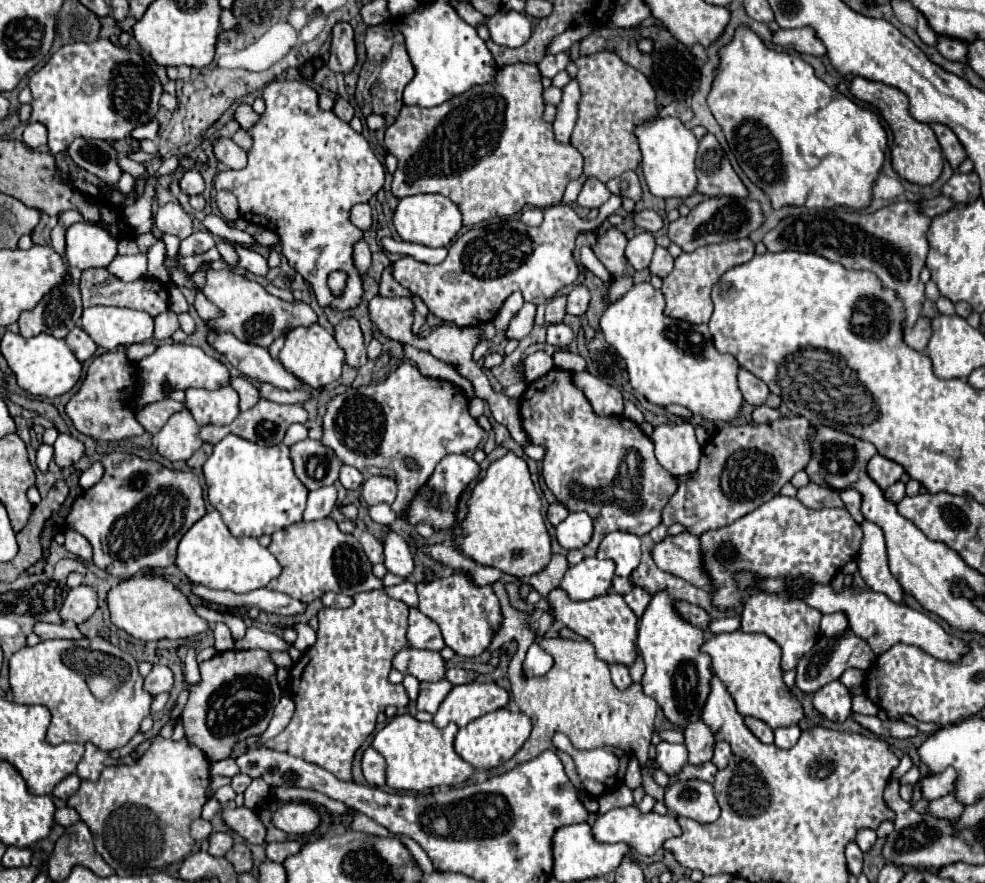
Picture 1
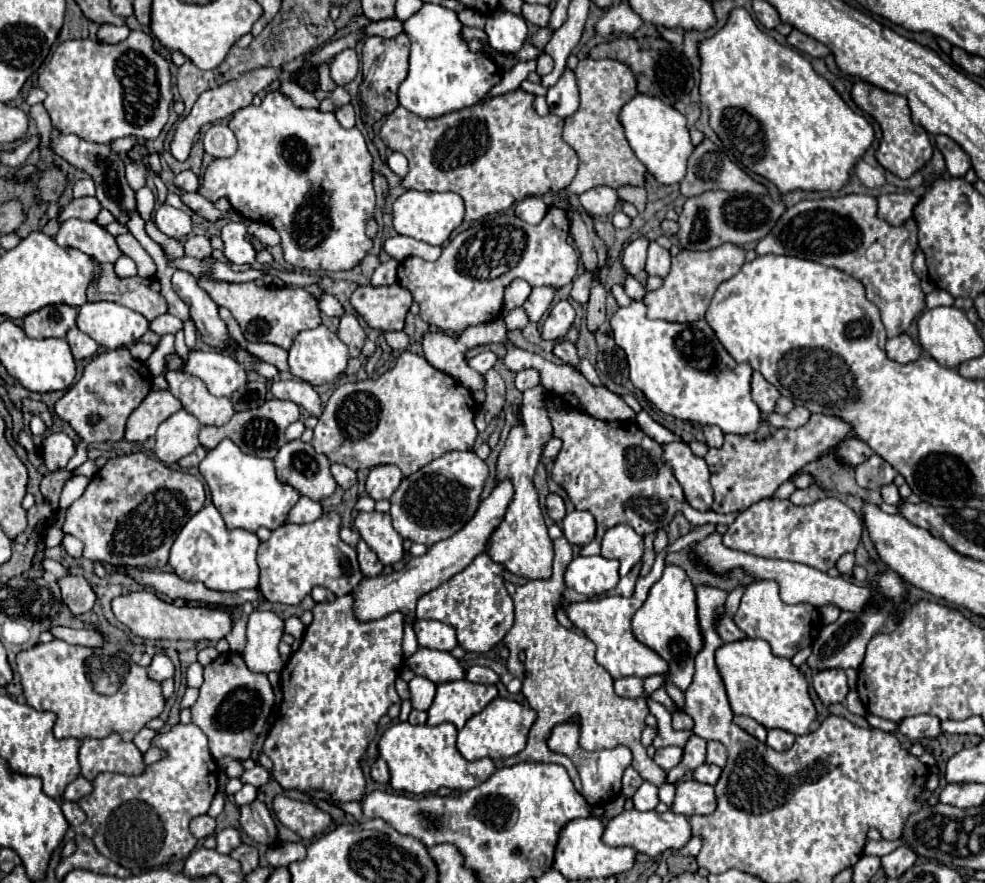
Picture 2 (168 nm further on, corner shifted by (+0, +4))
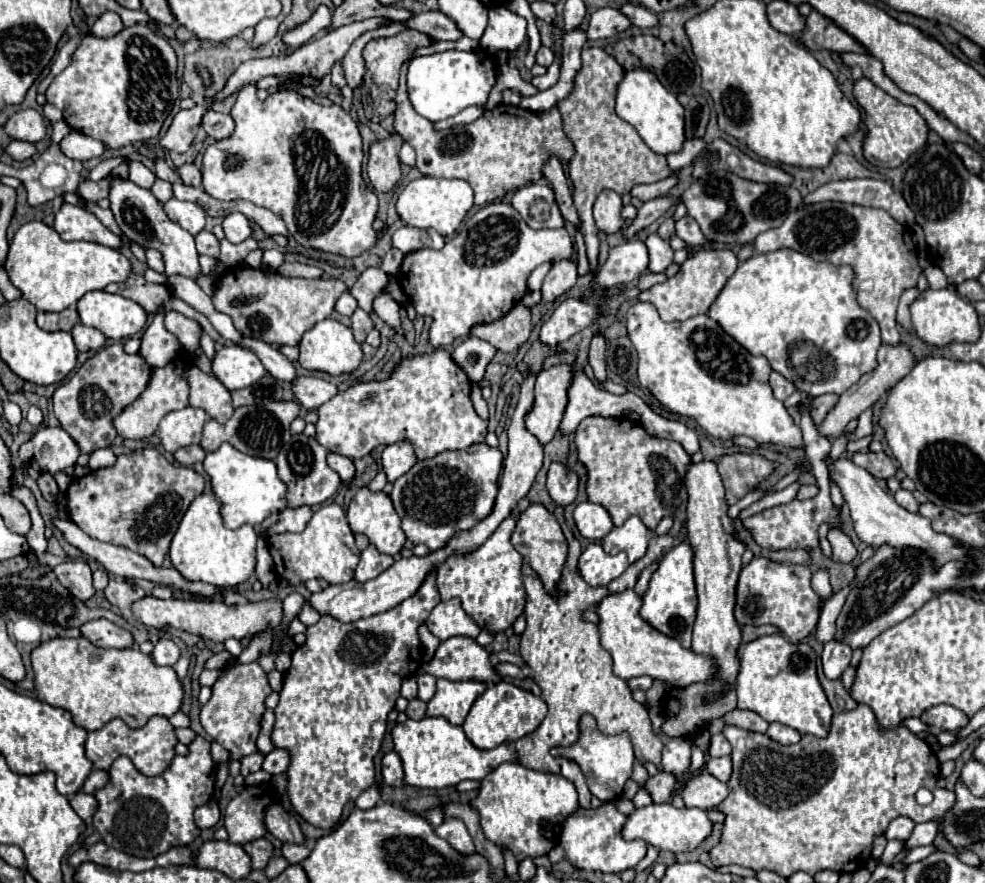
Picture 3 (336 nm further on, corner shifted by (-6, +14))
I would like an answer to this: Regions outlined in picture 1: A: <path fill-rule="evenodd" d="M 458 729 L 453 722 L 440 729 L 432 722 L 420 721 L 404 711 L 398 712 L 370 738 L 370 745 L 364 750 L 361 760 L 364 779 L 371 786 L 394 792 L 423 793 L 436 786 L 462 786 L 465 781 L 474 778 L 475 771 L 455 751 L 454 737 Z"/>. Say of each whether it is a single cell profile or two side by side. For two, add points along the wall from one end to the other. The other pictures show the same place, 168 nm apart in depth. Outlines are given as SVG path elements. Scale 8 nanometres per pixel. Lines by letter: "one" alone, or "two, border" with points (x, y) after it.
A: two, border (370, 743), (385, 759), (386, 787)

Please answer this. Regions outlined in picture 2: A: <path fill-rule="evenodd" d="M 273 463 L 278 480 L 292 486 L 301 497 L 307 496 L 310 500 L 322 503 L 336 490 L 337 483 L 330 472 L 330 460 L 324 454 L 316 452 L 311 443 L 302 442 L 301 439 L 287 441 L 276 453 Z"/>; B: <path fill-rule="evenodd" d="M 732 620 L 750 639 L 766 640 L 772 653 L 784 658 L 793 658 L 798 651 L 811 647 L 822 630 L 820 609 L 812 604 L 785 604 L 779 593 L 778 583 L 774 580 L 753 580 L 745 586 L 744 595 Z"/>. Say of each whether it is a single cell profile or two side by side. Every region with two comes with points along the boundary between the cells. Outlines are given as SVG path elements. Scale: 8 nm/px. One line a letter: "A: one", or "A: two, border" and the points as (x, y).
A: one
B: one

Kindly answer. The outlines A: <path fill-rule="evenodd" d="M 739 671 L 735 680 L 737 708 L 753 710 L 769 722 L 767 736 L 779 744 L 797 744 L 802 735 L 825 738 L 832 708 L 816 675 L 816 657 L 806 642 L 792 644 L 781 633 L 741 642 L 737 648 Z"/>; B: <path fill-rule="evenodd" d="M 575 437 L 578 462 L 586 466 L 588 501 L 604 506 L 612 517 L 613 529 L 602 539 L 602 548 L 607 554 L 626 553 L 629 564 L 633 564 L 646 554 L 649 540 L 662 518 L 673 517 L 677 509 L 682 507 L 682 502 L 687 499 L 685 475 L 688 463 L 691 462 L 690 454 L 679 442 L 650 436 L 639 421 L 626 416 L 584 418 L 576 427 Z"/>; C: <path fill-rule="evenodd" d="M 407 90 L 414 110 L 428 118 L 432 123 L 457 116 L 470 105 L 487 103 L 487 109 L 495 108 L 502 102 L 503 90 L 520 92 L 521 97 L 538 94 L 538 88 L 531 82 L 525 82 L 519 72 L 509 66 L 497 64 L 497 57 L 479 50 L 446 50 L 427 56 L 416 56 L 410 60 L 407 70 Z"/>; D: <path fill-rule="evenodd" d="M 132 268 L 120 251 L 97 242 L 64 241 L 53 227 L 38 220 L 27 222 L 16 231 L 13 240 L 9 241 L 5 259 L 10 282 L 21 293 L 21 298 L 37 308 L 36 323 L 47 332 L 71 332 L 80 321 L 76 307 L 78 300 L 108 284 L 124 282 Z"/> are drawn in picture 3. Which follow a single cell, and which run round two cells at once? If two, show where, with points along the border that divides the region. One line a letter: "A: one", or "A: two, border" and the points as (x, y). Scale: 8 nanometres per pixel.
A: two, border (769, 723), (771, 721), (780, 721), (797, 729), (802, 734)
B: two, border (613, 527), (619, 526), (630, 515), (637, 515), (652, 531)
C: two, border (499, 65), (496, 80), (488, 94), (487, 102)
D: two, border (75, 306), (70, 305), (60, 311), (37, 311)

